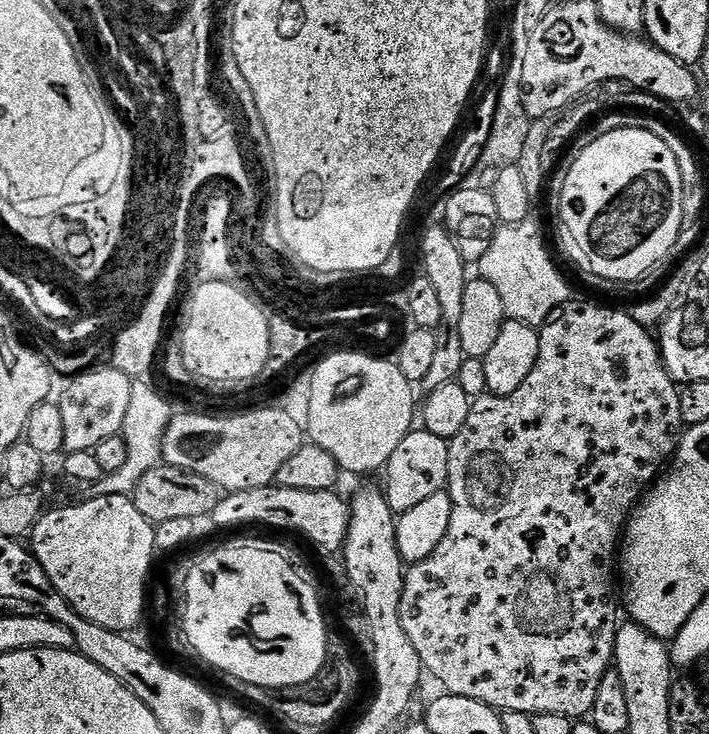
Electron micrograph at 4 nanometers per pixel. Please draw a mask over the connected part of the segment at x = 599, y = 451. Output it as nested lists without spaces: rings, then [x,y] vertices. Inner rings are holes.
[[[584,300],[577,304],[569,302],[539,329],[539,333],[538,362],[534,362],[534,370],[530,370],[526,382],[522,382],[522,386],[509,396],[485,394],[475,397],[466,426],[462,426],[449,443],[446,490],[452,495],[450,530],[446,530],[446,538],[442,538],[438,550],[434,550],[430,558],[411,565],[405,571],[400,617],[406,638],[410,638],[414,650],[418,650],[423,671],[427,675],[429,672],[444,687],[441,689],[447,695],[474,698],[500,712],[521,712],[531,717],[562,714],[584,718],[591,713],[594,698],[598,698],[598,686],[614,660],[618,627],[618,545],[622,533],[642,493],[657,479],[666,462],[675,456],[686,425],[682,418],[680,388],[664,369],[659,343],[649,329],[634,322],[631,311],[603,308],[600,304],[587,304]]]

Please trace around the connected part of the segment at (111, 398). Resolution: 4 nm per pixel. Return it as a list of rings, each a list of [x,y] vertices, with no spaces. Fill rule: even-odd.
[[[93,366],[87,372],[71,377],[68,384],[60,392],[58,403],[62,410],[62,426],[66,429],[64,439],[64,452],[90,452],[96,449],[98,442],[106,438],[114,438],[121,435],[124,423],[126,422],[126,409],[130,407],[130,394],[134,383],[133,377],[122,374],[122,370],[111,366]]]

